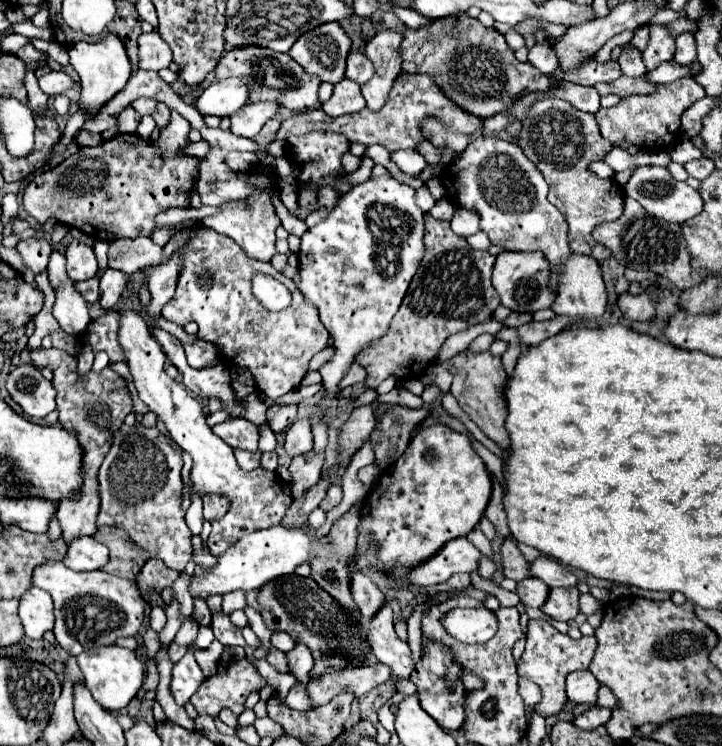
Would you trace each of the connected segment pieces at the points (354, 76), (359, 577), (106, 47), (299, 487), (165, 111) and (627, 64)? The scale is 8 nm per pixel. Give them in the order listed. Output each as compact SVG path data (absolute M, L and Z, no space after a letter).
M350 52L348 56L348 66L346 66L346 78L358 82L358 84L366 84L372 76L374 76L374 62L362 54L362 52Z
M360 572L350 574L350 594L352 594L352 600L358 606L364 622L368 622L380 610L380 604L384 602L382 590Z
M110 34L110 36L106 36L98 44L76 42L68 50L68 54L70 54L70 64L74 66L74 70L80 76L80 82L82 82L78 108L86 116L86 122L90 122L104 108L104 104L108 100L112 100L126 86L126 82L130 78L130 62L128 62L128 56L126 56L126 48L124 48L120 38Z
M308 452L308 456L296 456L290 464L290 478L292 478L292 498L302 498L312 484L320 478L324 466L324 456Z
M158 102L158 104L156 104L156 112L152 114L152 118L156 120L158 128L164 128L164 124L168 124L168 120L170 120L170 108L168 108L166 104Z
M634 48L623 50L618 58L618 63L627 76L642 76L646 72L640 52L636 52Z

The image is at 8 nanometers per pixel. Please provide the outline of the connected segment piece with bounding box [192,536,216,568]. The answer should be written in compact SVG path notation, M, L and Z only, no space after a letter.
M194 536L192 542L194 542L194 560L196 560L196 564L206 566L206 568L214 568L214 566L216 566L216 558L214 558L208 550L202 548L200 536Z

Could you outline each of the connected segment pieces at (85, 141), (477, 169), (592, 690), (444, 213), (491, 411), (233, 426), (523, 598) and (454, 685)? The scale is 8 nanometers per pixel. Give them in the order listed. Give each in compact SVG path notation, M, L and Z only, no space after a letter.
M80 128L80 130L76 132L74 140L76 140L78 146L98 146L98 144L102 142L102 136L96 134L96 132L88 132L88 130Z
M480 136L468 144L462 156L450 162L442 176L448 196L480 214L480 230L502 250L540 250L550 262L550 282L554 294L560 290L562 266L572 254L568 242L568 224L560 210L548 202L548 184L536 164L526 158L516 142L498 136Z
M580 670L580 672L570 672L566 678L566 694L570 702L596 702L596 690L598 690L598 680L592 676L590 670Z
M448 198L436 202L436 206L430 210L430 216L436 220L450 220L452 214L454 214L454 204Z
M490 352L474 354L474 356L464 356L458 354L454 356L454 382L452 382L452 396L458 400L460 408L472 418L472 422L488 436L492 438L502 450L510 446L508 432L504 428L506 416L508 416L508 404L506 404L506 384L508 384L508 374L502 368L500 356L492 356Z
M244 418L216 424L212 430L230 446L238 446L242 450L258 450L258 428Z
M526 578L518 582L516 594L520 596L520 602L524 606L532 606L532 608L540 608L548 596L548 586L542 580L536 578Z
M430 640L422 642L424 642L424 656L410 674L410 680L418 688L422 708L438 722L438 726L444 730L458 730L464 722L462 702L466 696L466 690L460 682L460 666L452 660L452 654L442 644L432 644Z

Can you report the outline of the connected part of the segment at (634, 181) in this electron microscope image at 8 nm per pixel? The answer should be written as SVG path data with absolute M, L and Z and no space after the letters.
M640 166L632 174L632 178L626 182L624 192L626 192L626 196L632 196L634 200L638 200L648 214L668 220L668 222L682 224L702 212L702 198L698 194L698 190L690 188L686 182L676 182L670 176L668 168L662 168L662 166Z

